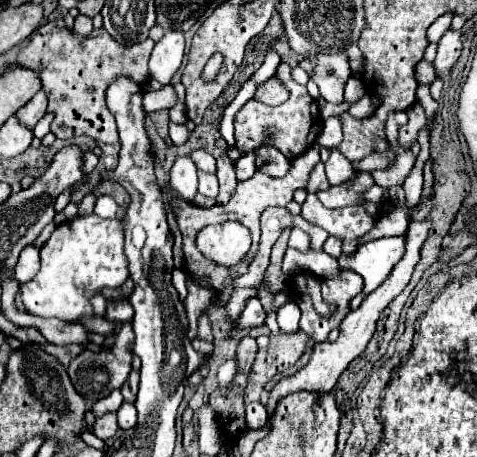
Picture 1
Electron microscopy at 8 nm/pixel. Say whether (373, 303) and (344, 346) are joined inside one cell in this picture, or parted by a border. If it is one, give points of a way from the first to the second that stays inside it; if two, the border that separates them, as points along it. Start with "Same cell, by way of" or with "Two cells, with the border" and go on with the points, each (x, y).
Same cell, by way of (348, 343)

